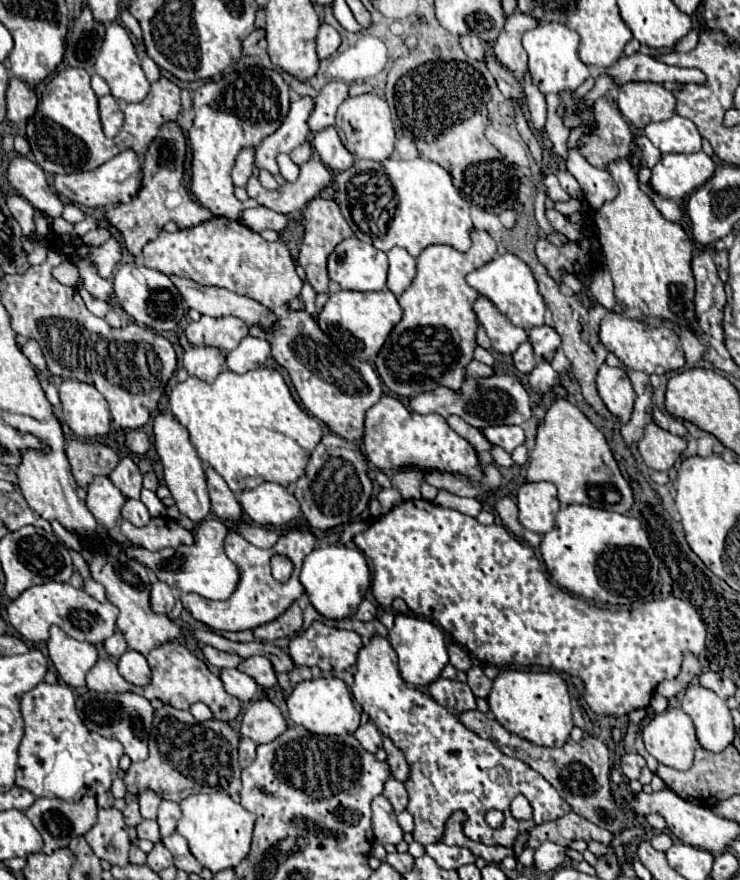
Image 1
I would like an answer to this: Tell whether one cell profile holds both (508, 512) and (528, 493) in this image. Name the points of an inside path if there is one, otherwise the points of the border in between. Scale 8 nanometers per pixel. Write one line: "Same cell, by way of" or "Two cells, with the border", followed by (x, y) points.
Two cells, with the border (516, 503), (519, 512), (518, 520), (521, 522), (521, 525), (525, 529), (539, 533), (542, 536)

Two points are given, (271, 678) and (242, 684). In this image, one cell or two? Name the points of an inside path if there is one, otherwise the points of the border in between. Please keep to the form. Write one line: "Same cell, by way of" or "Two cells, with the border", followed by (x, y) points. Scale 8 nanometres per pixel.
Two cells, with the border (237, 668), (239, 671), (242, 671), (243, 673), (249, 675), (249, 677), (255, 679), (257, 685), (260, 685), (260, 688), (262, 690)

